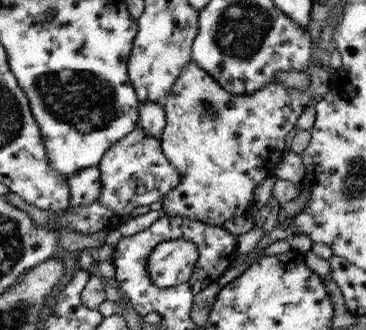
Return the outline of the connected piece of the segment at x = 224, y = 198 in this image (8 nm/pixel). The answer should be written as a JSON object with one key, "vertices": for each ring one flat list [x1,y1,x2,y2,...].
{"vertices":[[194,61,182,71,178,81,174,83,164,105,166,112,165,128,160,137,160,146,170,164,179,172,180,184,162,199,162,210,167,216,187,217,211,226,222,226,225,221,235,215,249,213,253,205,253,193,271,176,275,176,279,163,287,157,287,139,295,135,295,128,303,123,303,115,311,111,311,103,315,102,315,91,319,87,311,87,310,79,315,79,320,67,319,62,310,62,305,71,309,78,309,87,302,90,271,82,252,94,235,96,220,86,212,77]]}

